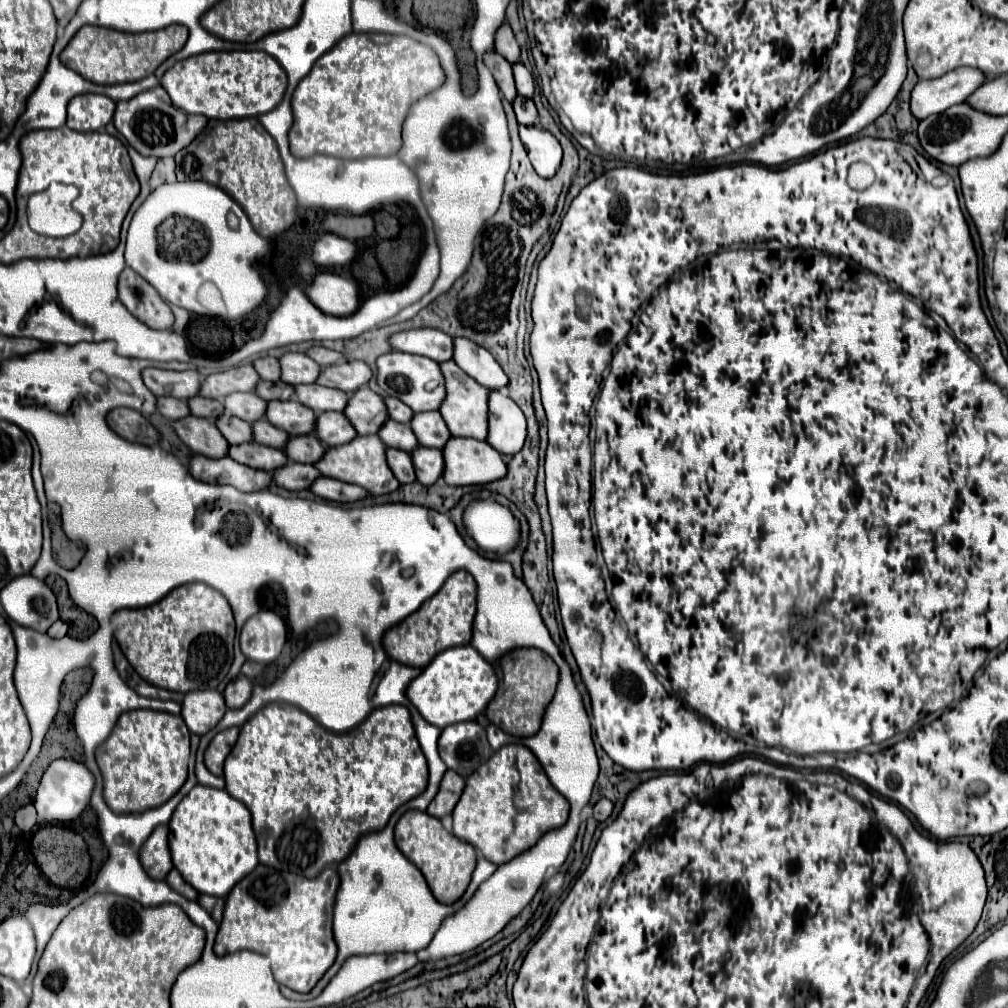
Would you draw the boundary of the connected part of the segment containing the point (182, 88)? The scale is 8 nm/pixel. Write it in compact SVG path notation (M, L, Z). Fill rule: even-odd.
M204 52L176 62L164 72L160 84L168 92L172 104L188 114L202 114L214 120L234 120L266 114L276 108L286 92L288 80L282 66L264 52Z

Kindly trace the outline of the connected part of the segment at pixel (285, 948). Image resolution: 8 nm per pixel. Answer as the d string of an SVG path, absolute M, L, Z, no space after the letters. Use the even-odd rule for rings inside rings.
M258 864L228 894L214 954L250 950L266 954L272 962L274 980L296 992L310 992L336 958L332 938L332 906L340 878L334 868L322 870L316 878L302 878L292 872Z

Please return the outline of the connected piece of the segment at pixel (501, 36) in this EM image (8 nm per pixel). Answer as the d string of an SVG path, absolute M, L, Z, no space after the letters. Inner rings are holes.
M502 24L502 28L498 28L498 34L494 34L494 48L496 52L500 52L508 62L518 62L520 60L520 48L518 42L514 40L512 28L508 24Z

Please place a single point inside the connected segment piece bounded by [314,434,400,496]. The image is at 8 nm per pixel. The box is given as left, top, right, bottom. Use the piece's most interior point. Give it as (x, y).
(362, 462)

